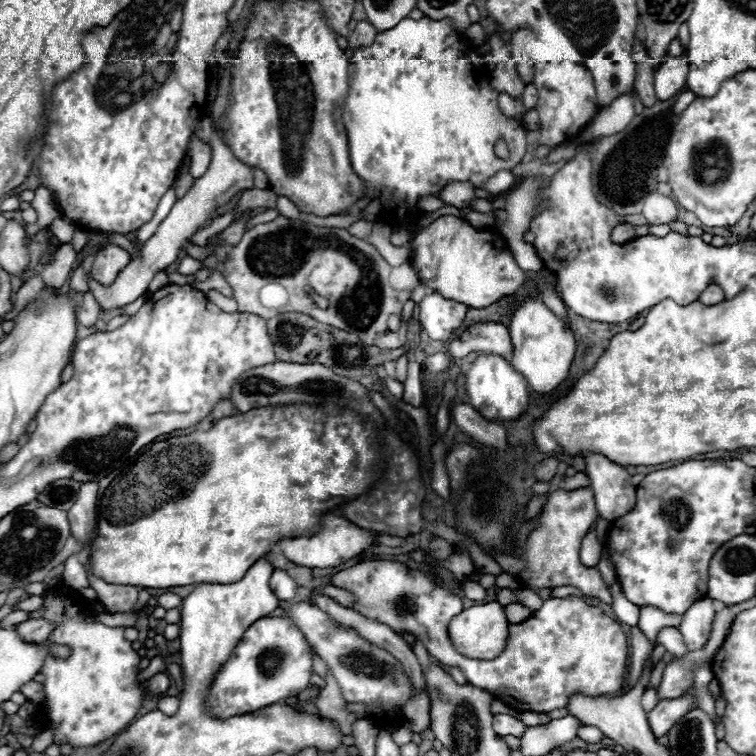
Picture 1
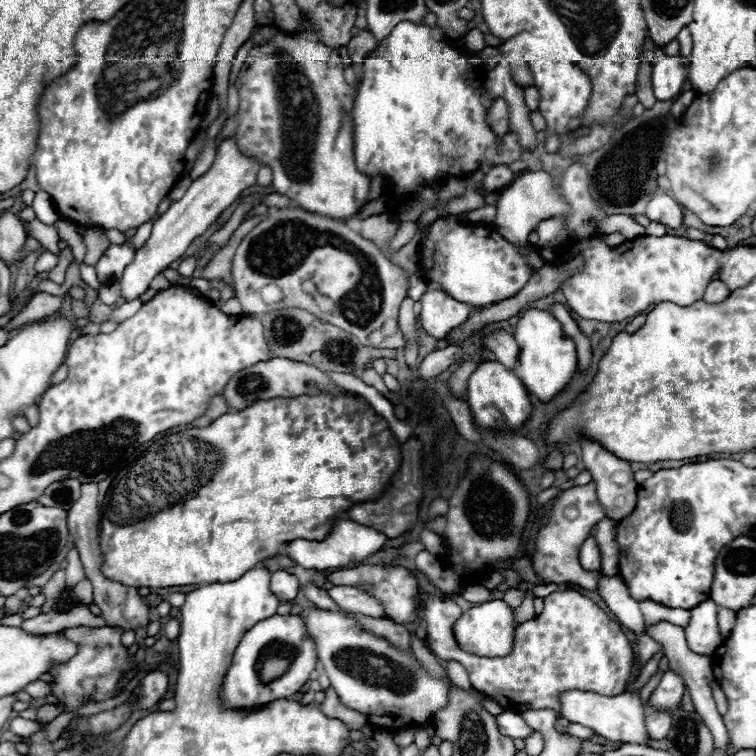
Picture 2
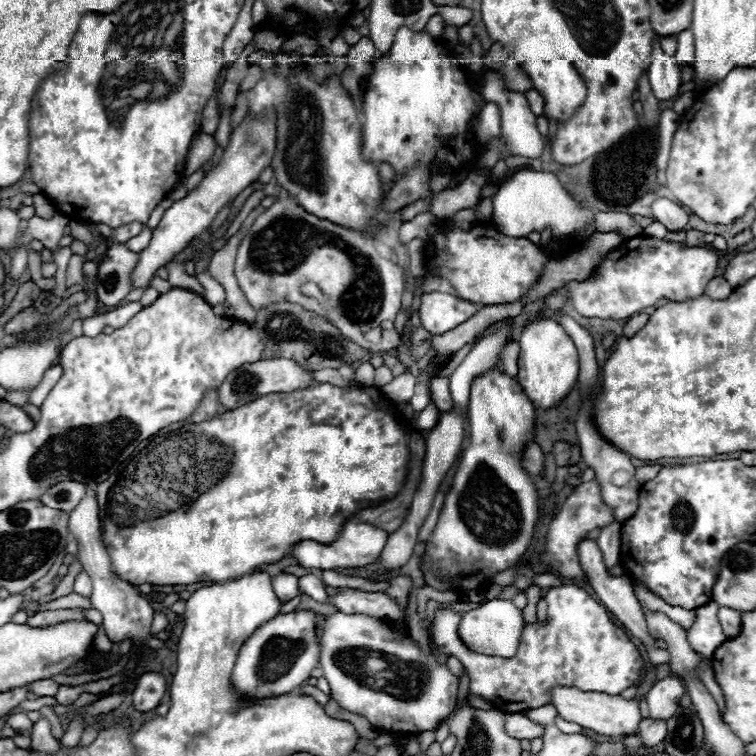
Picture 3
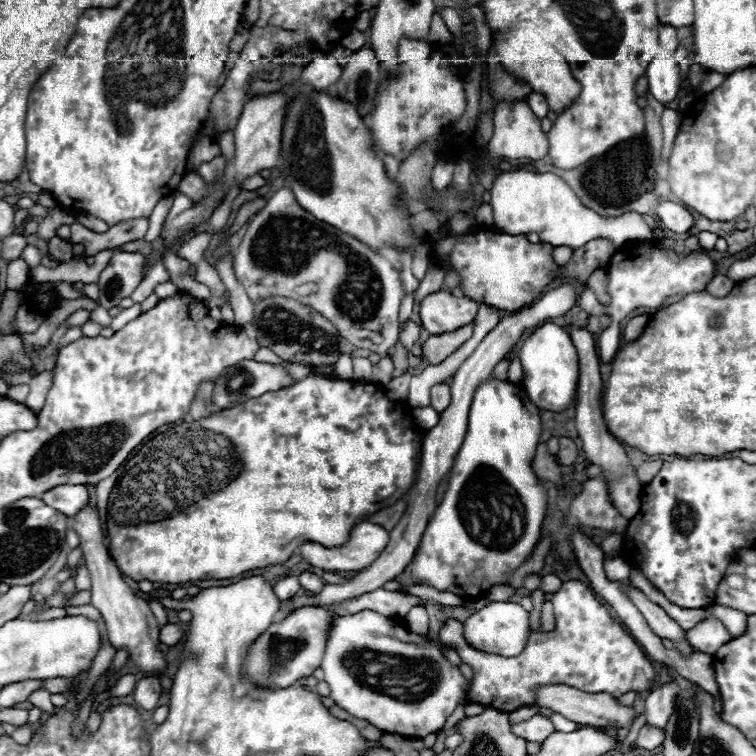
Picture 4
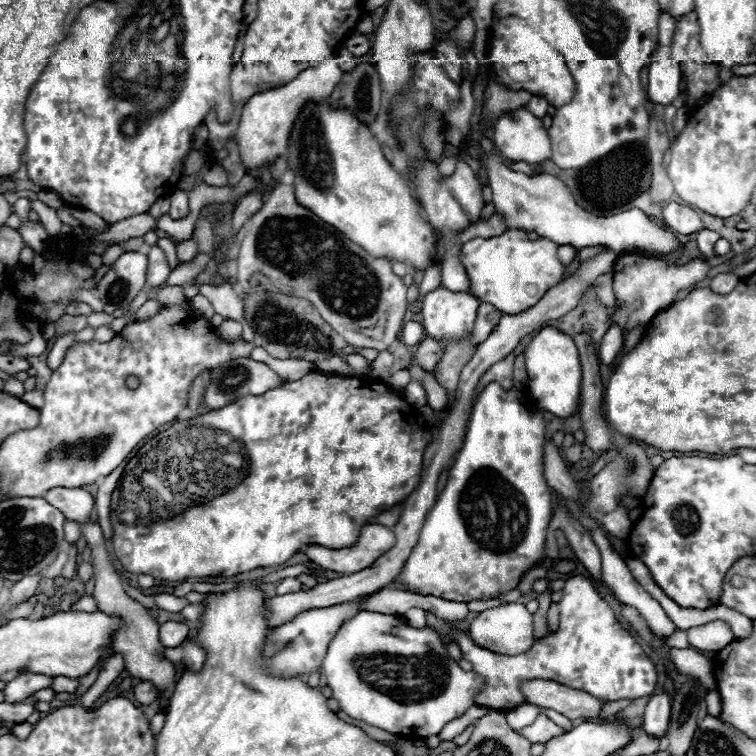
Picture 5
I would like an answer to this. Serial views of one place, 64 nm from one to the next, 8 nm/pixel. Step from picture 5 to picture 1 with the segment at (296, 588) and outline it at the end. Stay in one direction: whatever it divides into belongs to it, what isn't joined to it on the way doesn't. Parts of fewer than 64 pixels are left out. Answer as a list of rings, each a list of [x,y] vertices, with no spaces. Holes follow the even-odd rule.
[[[274,570],[272,578],[270,578],[270,588],[284,602],[284,600],[292,600],[294,598],[298,584],[284,570]]]

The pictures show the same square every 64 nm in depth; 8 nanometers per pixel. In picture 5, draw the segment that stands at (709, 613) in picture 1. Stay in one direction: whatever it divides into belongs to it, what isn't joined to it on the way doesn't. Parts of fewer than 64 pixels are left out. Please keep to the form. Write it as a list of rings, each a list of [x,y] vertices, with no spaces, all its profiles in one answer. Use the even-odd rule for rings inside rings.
[[[722,620],[694,626],[694,628],[686,630],[686,634],[688,634],[690,646],[700,650],[700,652],[718,652],[720,648],[724,648],[736,640],[730,626]]]

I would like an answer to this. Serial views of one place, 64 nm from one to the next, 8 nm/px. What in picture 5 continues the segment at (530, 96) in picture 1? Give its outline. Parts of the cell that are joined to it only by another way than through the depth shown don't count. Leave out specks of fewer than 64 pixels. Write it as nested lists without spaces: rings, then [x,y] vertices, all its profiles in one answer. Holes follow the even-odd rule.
[[[532,96],[530,102],[528,102],[528,110],[530,110],[534,116],[538,116],[538,118],[544,118],[544,116],[546,116],[548,106],[550,106],[548,100],[542,98],[542,96]]]

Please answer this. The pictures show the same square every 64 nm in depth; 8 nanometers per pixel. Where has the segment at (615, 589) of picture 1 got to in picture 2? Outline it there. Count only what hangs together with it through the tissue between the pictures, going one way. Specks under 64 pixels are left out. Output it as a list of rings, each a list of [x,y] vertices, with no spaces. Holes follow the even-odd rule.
[[[600,574],[600,588],[598,590],[600,590],[600,596],[606,602],[608,610],[618,618],[620,624],[624,624],[626,628],[630,628],[636,634],[646,632],[640,606],[636,600],[630,598],[628,588],[620,576],[606,578],[604,574]]]

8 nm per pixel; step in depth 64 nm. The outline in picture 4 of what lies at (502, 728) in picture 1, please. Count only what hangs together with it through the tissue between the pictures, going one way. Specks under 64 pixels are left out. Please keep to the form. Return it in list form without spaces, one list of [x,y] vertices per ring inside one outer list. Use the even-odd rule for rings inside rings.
[[[532,716],[530,720],[512,724],[510,730],[512,730],[514,736],[524,738],[524,740],[528,740],[528,742],[544,742],[544,740],[548,738],[548,734],[554,732],[554,726],[552,726],[552,722],[550,722],[548,718]]]

